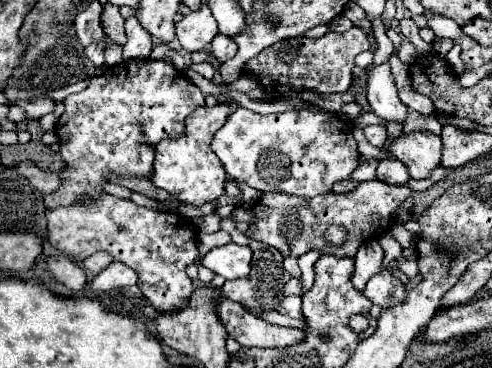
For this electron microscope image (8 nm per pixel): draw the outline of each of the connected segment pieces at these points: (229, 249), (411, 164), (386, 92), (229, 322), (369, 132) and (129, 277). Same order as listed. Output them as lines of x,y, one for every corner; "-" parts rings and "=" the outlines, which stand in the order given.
231,242
207,252
201,258
201,264
211,272
223,276
225,280
235,280
235,278
249,276
251,256
253,252
249,246
239,246
=
429,130
401,134
389,142
389,152
407,164
411,178
427,178
441,162
441,138
=
389,62
369,68
367,72
367,100
379,118
405,122
407,106
397,96
397,86
=
219,298
215,300
217,316
221,324
227,330
227,336
237,340
241,346
249,348
287,348
293,344
299,344
305,338
303,330
297,328
283,328
269,324
249,310
245,310
241,304
=
367,126
363,132
365,132
367,140
371,142
371,146
381,148
387,142
387,130
385,130
385,126
=
113,262
101,274
97,274
95,280
91,280
87,284
87,288
91,288
91,290
113,290
113,288
133,286
133,284
137,284
137,280
139,280
139,276
133,268
129,268
121,262

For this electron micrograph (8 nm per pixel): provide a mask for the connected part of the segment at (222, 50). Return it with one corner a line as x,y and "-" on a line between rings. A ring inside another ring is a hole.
217,34
215,40
211,42
211,54
213,54
217,60
221,60
221,62
233,58
235,52
237,52
237,44
235,44
233,38
229,38
229,36

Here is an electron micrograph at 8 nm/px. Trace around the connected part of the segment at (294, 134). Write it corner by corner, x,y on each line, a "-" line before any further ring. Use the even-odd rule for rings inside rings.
237,108
229,114
225,126
221,130
217,130
213,142
211,142
211,148
213,152
217,154
217,158
221,160
221,164
225,166
225,172
235,178
237,182
243,182
251,188
257,188
261,192
289,192
289,194
297,194
297,196
305,196
305,198
313,198
317,194
327,194
331,192
333,184
335,182
341,182
341,180
349,180
351,178
351,172
357,168
359,164
359,152
357,152
357,142
353,138
353,128
347,120
341,120
337,114
321,114
321,112
313,112
313,110
289,110
285,114
255,114
247,108

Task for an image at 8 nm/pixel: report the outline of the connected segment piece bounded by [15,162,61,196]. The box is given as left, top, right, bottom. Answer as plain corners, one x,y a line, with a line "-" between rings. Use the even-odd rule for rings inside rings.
23,162
15,168
19,174
27,176
31,180
31,184
35,186
35,190
41,192
41,196
47,196
51,192
55,192
61,186
61,176
53,174
53,172
43,172
37,166
33,166
31,162

